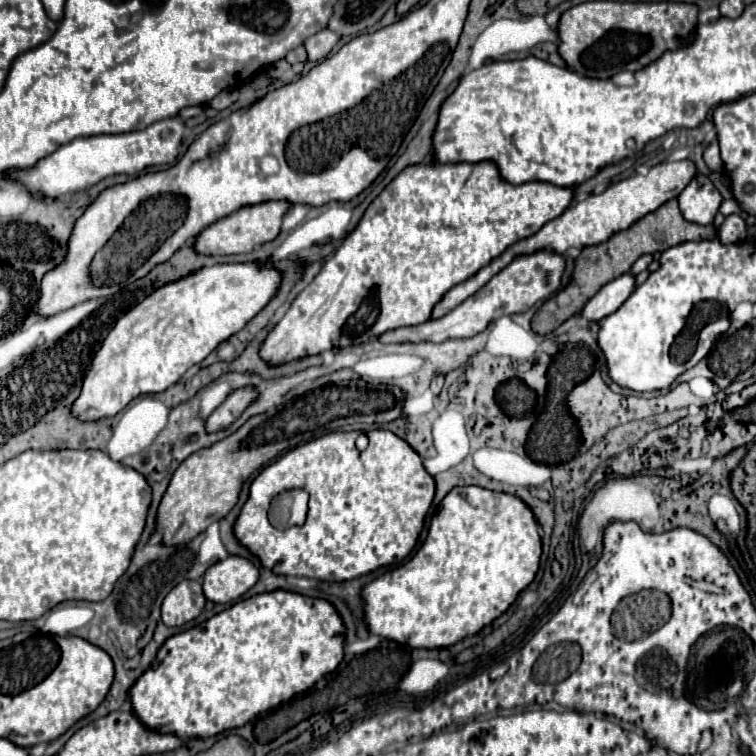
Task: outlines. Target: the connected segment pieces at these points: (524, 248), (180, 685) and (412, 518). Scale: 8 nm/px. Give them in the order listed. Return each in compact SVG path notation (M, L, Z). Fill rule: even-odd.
M685 159L685 161L665 161L655 165L647 175L635 175L629 179L623 179L619 183L613 183L611 187L607 187L603 193L599 195L589 195L583 201L579 201L577 205L571 205L563 215L559 215L557 219L549 221L545 227L541 227L541 231L537 231L535 235L519 241L517 245L509 247L501 257L497 257L495 261L491 261L487 267L483 267L475 277L467 279L465 283L453 287L443 301L433 309L433 319L443 317L445 313L449 313L451 309L455 309L459 303L463 303L469 295L473 295L477 289L481 289L495 273L499 273L515 255L521 253L533 253L537 249L553 249L557 253L565 253L569 247L587 247L587 245L599 245L605 239L609 239L611 235L615 235L617 231L625 231L629 229L637 219L645 217L647 213L653 213L657 207L661 207L663 203L667 203L669 199L677 197L693 179L693 175L697 175L697 167L693 161Z
M277 589L277 591L269 591L269 593L259 593L259 595L253 595L249 599L243 599L235 605L231 605L229 609L217 613L215 617L211 617L209 621L201 623L201 625L195 625L193 629L187 629L179 635L173 635L169 637L163 647L159 649L153 665L137 679L137 683L131 687L129 691L129 697L131 697L131 705L133 705L133 713L137 713L137 717L143 721L143 725L147 725L149 729L155 729L159 733L175 733L179 737L211 737L211 735L217 735L221 731L227 731L227 729L233 729L233 727L241 727L245 725L247 721L251 721L253 717L257 717L259 713L265 713L277 705L281 705L283 701L289 701L291 697L311 689L319 679L323 679L325 675L333 673L337 669L337 665L341 663L343 659L343 647L345 647L345 635L347 635L347 629L345 629L345 623L339 615L339 611L327 601L327 599L315 599L315 597L305 597L305 595L299 595L299 593L291 593L291 591L283 591L283 589Z
M383 429L367 431L369 447L365 451L357 451L357 437L359 431L327 433L287 451L255 477L255 481L251 483L249 499L235 521L235 537L253 555L259 557L263 567L271 569L277 575L301 575L319 581L347 581L371 573L379 567L397 565L415 549L419 533L425 525L427 511L435 497L435 479L423 467L421 455L395 433ZM291 489L305 489L311 495L309 515L303 527L279 531L271 527L267 511L273 497Z

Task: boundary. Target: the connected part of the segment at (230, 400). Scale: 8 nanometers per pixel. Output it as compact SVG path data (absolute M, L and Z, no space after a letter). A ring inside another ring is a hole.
M237 389L235 393L231 393L209 417L207 417L207 431L219 431L227 425L231 425L231 421L255 399L255 391L251 389Z

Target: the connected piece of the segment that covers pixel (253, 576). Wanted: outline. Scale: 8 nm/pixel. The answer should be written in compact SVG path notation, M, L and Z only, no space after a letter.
M229 555L203 575L205 597L215 603L231 603L245 595L259 581L259 569L245 557Z

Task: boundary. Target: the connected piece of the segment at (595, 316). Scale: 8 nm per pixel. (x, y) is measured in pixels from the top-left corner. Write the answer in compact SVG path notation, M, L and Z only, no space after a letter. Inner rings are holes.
M625 273L613 279L611 283L607 283L597 295L593 295L579 315L589 323L601 321L605 319L605 315L615 313L625 303L625 299L633 293L633 289L635 289L635 279L631 273Z

